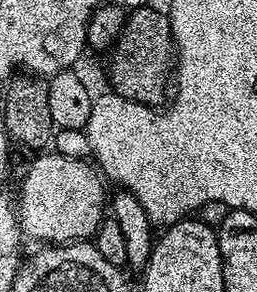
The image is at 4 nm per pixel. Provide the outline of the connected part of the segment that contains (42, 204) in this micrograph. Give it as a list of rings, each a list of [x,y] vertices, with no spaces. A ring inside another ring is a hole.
[[[55,150],[48,153],[49,156],[40,154],[35,157],[37,160],[29,166],[20,184],[20,224],[40,242],[87,241],[95,237],[101,220],[106,216],[105,181],[87,159],[60,156]]]

